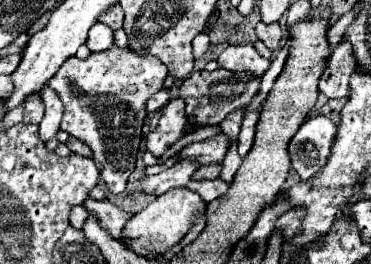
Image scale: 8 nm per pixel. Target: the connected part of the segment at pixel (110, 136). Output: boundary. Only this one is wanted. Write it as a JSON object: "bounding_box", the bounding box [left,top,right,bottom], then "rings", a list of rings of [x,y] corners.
{"bounding_box":[48,45,168,193],"rings":[[[114,45],[106,51],[90,53],[88,59],[70,57],[48,83],[64,105],[60,129],[92,149],[92,161],[112,193],[122,193],[128,175],[134,171],[146,119],[146,101],[162,89],[166,77],[168,69],[154,55]]]}

